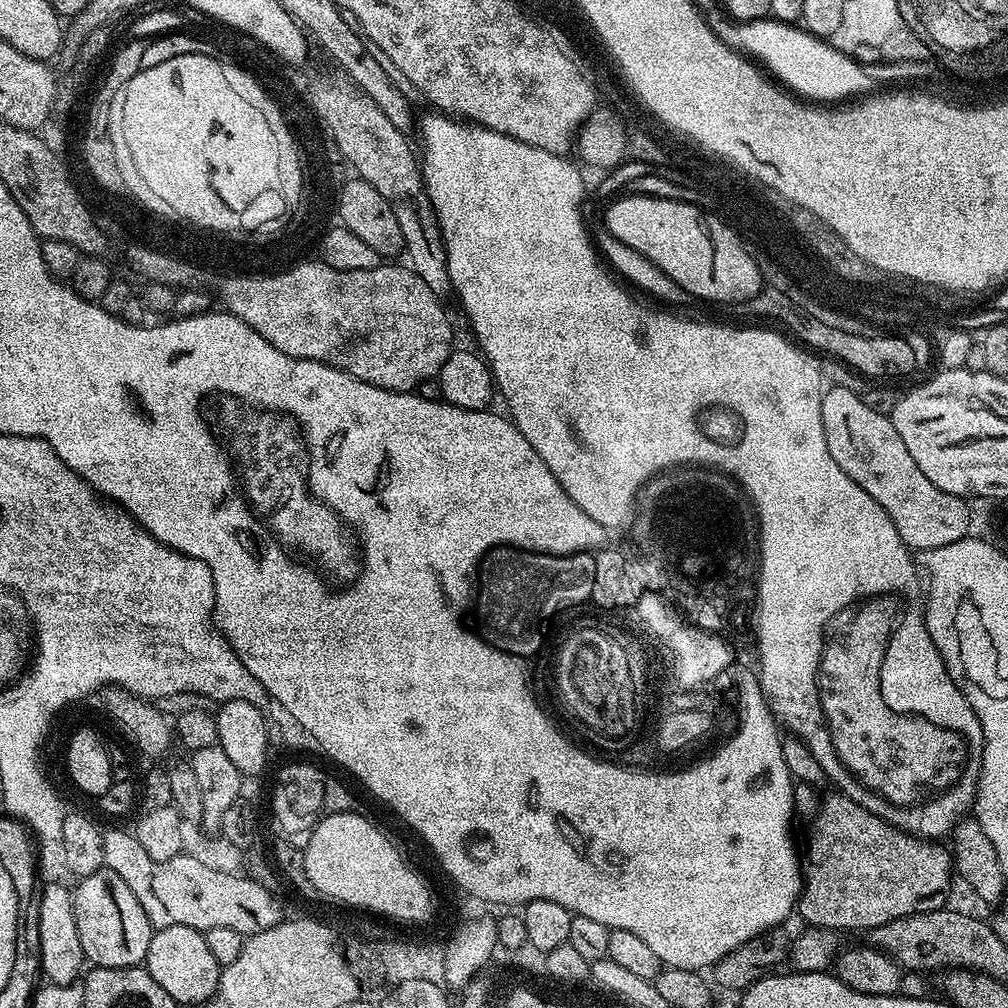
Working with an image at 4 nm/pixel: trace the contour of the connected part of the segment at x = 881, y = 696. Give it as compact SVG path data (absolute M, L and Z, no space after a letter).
M918 606L912 616L904 620L902 628L892 628L886 636L884 644L876 652L874 658L874 688L880 706L898 720L932 720L956 730L962 730L970 736L972 744L972 784L974 778L980 778L978 770L978 750L984 750L982 722L978 722L978 714L966 702L962 690L950 678L946 666L942 662L940 652L932 641L932 635L924 617L926 606Z

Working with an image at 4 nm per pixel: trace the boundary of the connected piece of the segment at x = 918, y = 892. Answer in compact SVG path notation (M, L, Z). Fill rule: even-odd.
M832 790L820 804L820 813L812 824L808 853L802 856L802 887L798 916L813 928L877 928L894 918L933 912L949 903L947 888L954 881L954 857L943 843L913 836L870 814L853 800Z

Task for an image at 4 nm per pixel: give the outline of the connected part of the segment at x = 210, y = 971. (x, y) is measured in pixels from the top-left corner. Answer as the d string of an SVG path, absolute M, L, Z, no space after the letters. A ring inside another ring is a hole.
M166 926L153 931L146 961L148 973L174 998L177 1005L203 1005L205 1000L216 994L222 965L210 954L204 933L190 926Z

